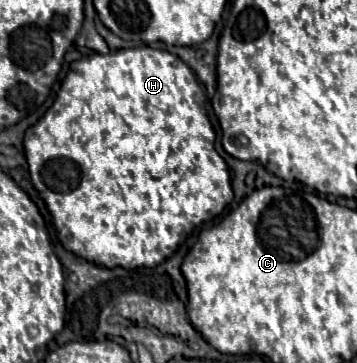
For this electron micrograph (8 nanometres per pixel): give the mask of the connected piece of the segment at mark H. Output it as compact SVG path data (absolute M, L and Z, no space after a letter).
M150 46L126 48L111 51L110 54L92 54L70 64L70 70L62 82L62 88L54 104L34 126L26 130L24 135L24 152L28 170L30 170L30 180L34 188L40 192L42 200L46 202L54 218L58 238L66 250L74 252L76 256L88 262L94 262L106 268L116 268L116 266L152 268L164 262L166 258L170 258L184 236L188 236L200 224L214 220L232 202L234 192L230 186L230 172L228 172L226 162L220 158L220 154L214 148L214 130L202 108L202 102L204 102L204 90L196 74L178 56L166 50L154 50Z

